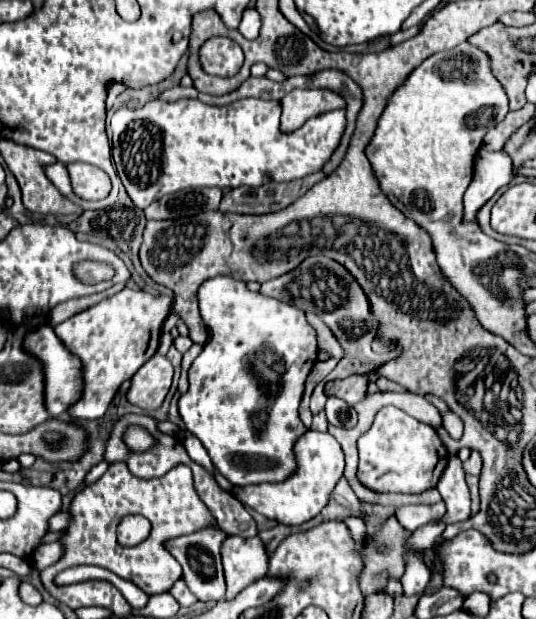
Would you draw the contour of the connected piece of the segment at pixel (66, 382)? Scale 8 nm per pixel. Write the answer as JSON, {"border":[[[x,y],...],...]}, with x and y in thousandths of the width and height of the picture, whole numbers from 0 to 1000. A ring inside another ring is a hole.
{"border":[[[82,520],[78,527],[63,530],[56,543],[49,543],[49,569],[63,572],[71,585],[78,585],[78,604],[82,604],[82,624],[86,624],[86,666],[97,674],[110,674],[119,662],[146,646],[146,637],[153,633],[153,588],[146,578],[134,578],[127,565],[119,562],[116,549],[101,540],[97,527]],[[52,546],[60,546],[52,553]]]}

